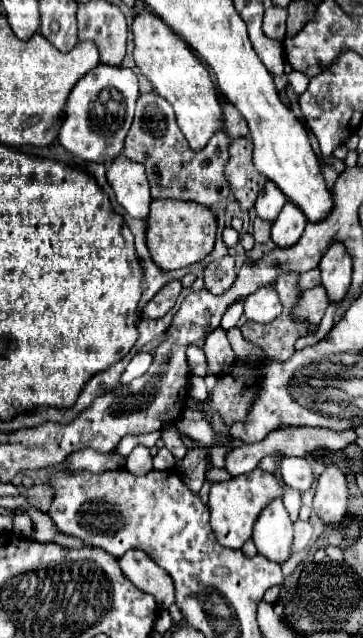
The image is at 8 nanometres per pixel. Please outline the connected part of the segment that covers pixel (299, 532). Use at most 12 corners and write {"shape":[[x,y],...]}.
{"shape":[[294,522],[294,542],[290,554],[302,552],[312,538],[312,526]]}

